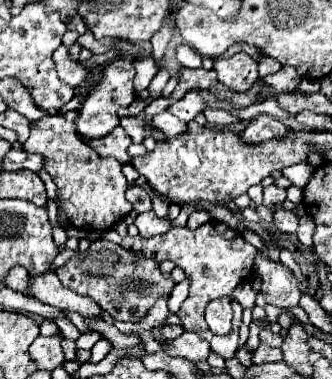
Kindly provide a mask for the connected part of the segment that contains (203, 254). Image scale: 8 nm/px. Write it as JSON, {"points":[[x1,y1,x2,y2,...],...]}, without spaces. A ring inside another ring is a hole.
{"points":[[209,220,207,224,203,224,201,228,197,228,195,232,187,230,187,228,171,228,167,234,157,234,153,238,143,238,143,236,119,236,113,228,101,232,101,238,111,240,121,244,127,250,141,250,145,252,149,258,155,258,157,262,163,260,173,260,177,266,181,266,185,270,185,274,191,278,191,288,189,288,189,296,187,300,181,304,181,310,177,312,177,316,181,318,183,330,193,330,197,332,203,340,207,340,211,344,211,350,219,356,223,356,225,360,235,358,235,352,239,348,239,324,241,324,241,314,243,308,237,300,233,300,233,290,239,282,247,280,253,274,253,258,255,258,255,246,251,246,249,242,245,242,245,238,229,228,223,222,217,220],[221,296,231,296,231,306,233,306,233,330,225,336,213,334,205,322,205,306,207,302,211,302,213,298,221,298]]}

